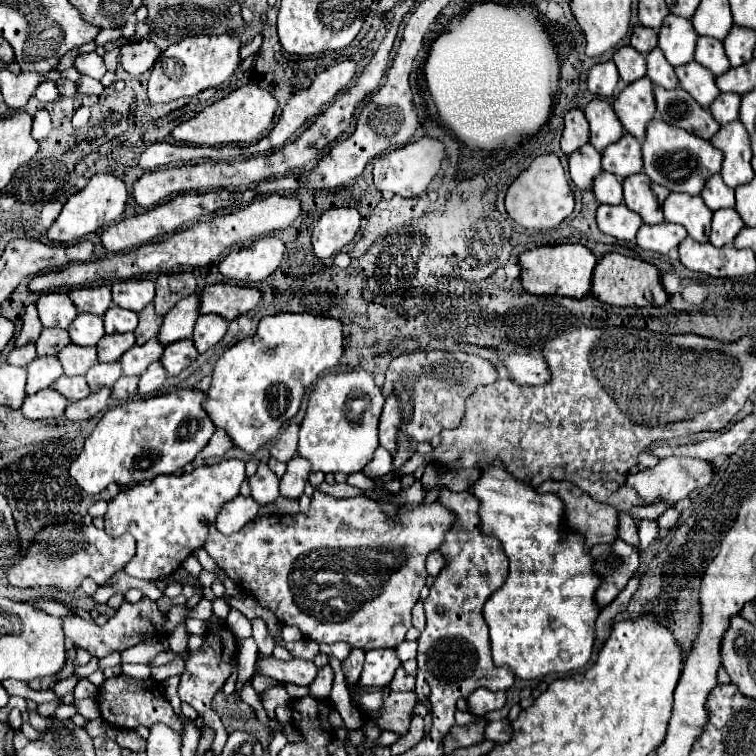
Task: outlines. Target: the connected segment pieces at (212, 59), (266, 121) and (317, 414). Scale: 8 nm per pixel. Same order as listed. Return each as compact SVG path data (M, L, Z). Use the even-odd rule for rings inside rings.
M199 35L187 37L171 47L167 47L155 61L149 77L149 99L153 103L167 103L179 97L193 97L207 87L221 85L239 67L241 41L237 35Z
M243 85L237 91L233 91L231 95L227 95L225 99L205 107L193 119L189 119L189 121L181 123L179 127L175 127L171 137L179 143L201 145L201 147L203 145L221 147L221 145L229 145L229 143L253 143L263 133L267 133L267 129L273 123L277 107L279 107L277 99L269 91L265 91L257 85Z
M369 371L329 373L317 379L309 395L307 413L299 431L299 455L311 461L313 471L355 473L361 471L379 447L377 423L385 397Z

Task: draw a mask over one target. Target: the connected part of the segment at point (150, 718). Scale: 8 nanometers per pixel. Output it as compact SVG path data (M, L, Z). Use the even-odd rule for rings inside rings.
M121 673L113 679L105 679L105 683L99 687L97 705L101 709L103 721L117 729L137 729L139 725L151 727L153 723L165 723L171 729L175 729L177 733L181 733L181 729L183 729L183 721L177 717L169 699L165 697L165 693L161 691L159 683L153 677L135 679L135 677Z

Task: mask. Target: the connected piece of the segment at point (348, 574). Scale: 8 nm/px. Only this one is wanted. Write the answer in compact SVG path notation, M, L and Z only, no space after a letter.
M315 491L313 499L311 499L311 507L307 513L293 513L293 515L265 515L259 517L251 523L247 523L241 531L233 533L233 535L221 535L217 531L217 527L213 523L207 523L209 527L209 535L207 541L203 545L203 549L211 555L211 559L227 573L227 577L231 581L235 581L247 595L253 595L261 605L269 607L277 619L283 625L295 625L301 629L301 633L307 639L313 639L317 643L335 643L335 641L345 641L353 647L359 647L363 651L369 649L379 649L379 647L397 647L401 641L405 641L405 633L411 629L411 609L415 607L415 603L419 601L419 593L425 587L425 579L427 579L427 571L425 571L425 557L439 549L439 545L443 543L445 533L451 529L453 525L453 513L449 513L443 505L439 505L437 501L431 505L417 505L417 507L399 507L399 511L389 517L383 513L383 509L373 501L367 499L363 495L359 497L351 497L351 499L335 499L331 495L323 495L319 491Z

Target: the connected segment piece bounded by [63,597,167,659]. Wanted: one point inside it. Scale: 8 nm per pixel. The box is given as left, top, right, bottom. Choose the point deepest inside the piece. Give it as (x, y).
(132, 623)

